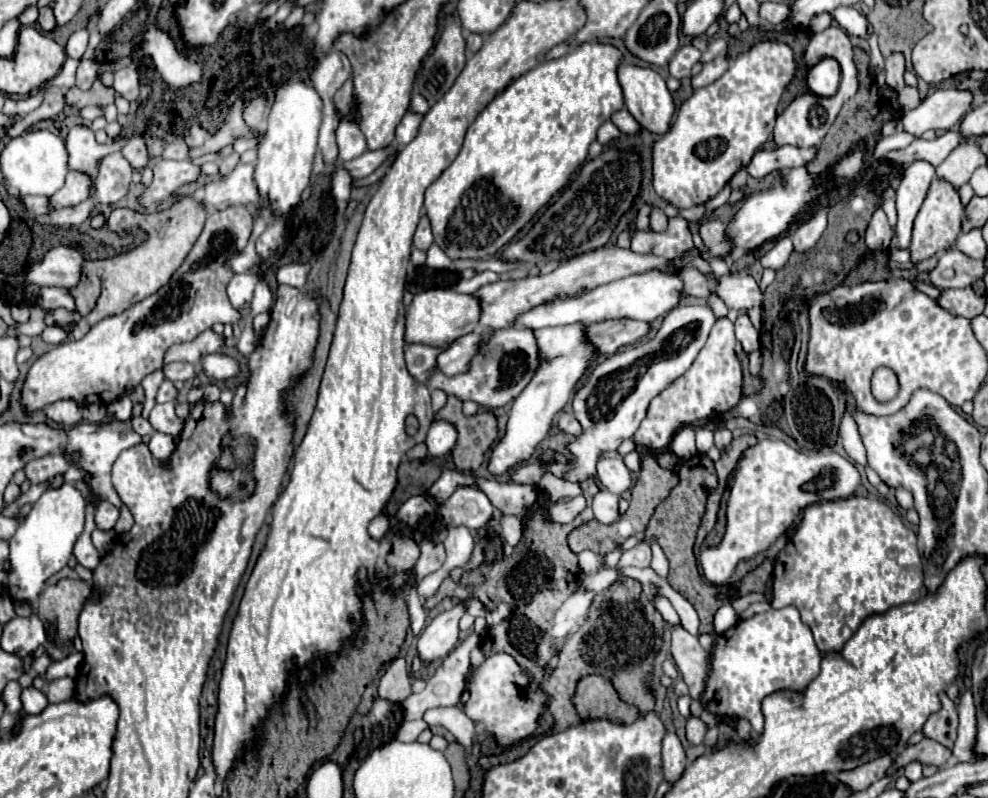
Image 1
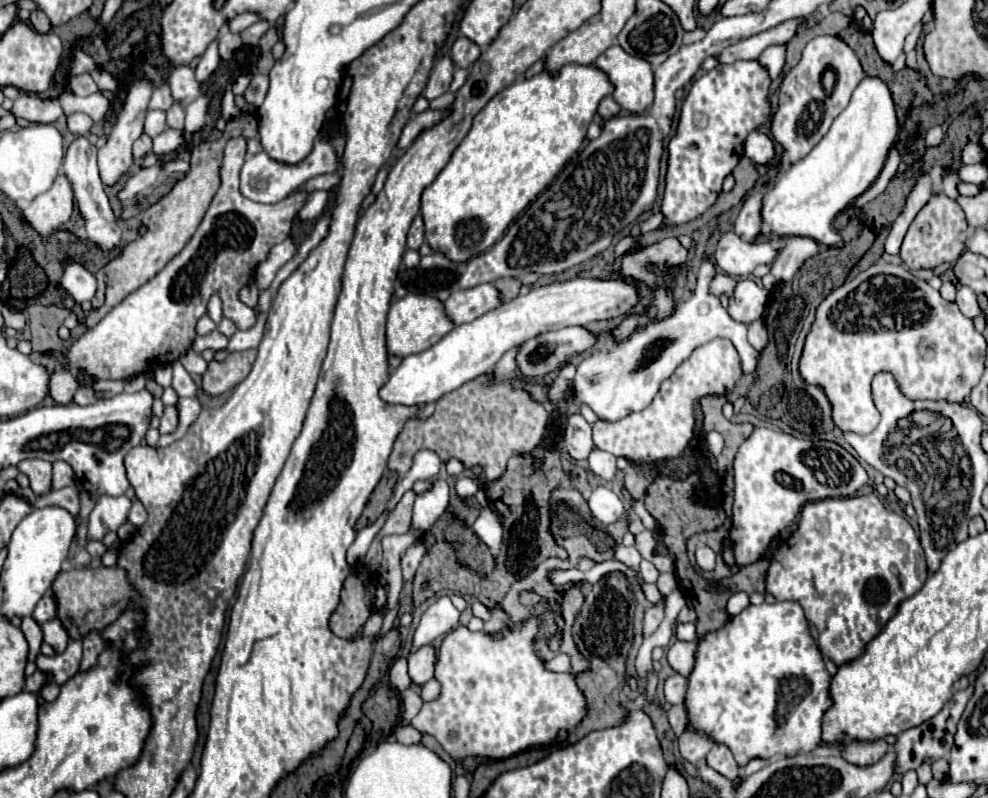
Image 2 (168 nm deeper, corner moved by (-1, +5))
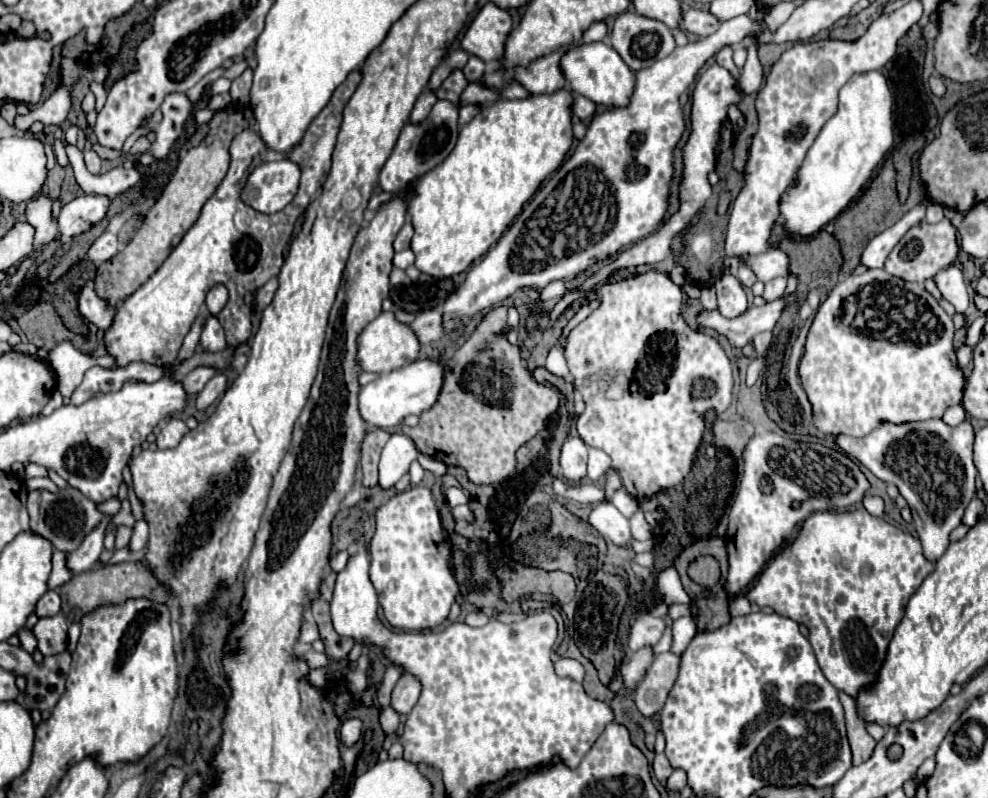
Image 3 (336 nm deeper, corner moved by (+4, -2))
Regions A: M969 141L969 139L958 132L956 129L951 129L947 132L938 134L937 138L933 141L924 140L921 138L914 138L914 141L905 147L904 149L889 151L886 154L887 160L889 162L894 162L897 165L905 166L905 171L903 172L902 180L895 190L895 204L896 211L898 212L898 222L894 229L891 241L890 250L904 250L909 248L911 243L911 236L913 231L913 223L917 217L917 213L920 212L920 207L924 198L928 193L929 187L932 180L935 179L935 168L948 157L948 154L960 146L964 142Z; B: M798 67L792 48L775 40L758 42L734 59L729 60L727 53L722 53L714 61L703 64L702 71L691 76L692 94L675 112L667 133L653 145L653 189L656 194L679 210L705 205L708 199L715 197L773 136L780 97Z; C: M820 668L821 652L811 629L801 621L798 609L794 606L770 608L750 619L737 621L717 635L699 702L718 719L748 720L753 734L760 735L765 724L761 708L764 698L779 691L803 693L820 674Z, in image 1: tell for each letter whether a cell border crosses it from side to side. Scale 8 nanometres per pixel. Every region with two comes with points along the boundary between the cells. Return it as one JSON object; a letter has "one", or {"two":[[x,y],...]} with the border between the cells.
{"A":{"two":[[905,166],[913,160],[920,159],[927,160],[935,167]]},"B":{"two":[[729,60],[726,70],[720,76],[704,86],[693,89]]},"C":"one"}

